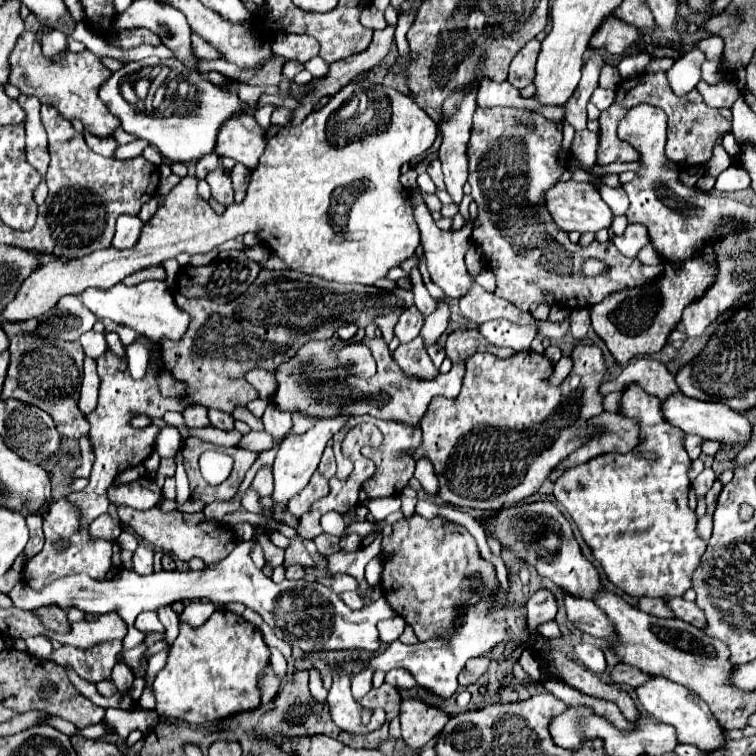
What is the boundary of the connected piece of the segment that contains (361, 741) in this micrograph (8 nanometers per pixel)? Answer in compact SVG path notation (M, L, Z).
M385 722L378 731L359 736L349 735L340 729L340 734L336 737L336 739L342 741L342 743L346 743L346 745L350 745L350 747L355 749L379 749L379 747L388 739L388 725L389 722Z

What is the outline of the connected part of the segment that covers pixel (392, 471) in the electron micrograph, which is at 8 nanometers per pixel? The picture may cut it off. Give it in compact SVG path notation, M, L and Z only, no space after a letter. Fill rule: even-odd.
M362 415L362 417L356 417L356 419L350 419L332 439L334 439L334 455L336 455L336 461L338 461L338 469L336 469L336 477L338 479L348 479L348 475L352 473L352 463L340 453L340 445L342 445L342 439L346 435L348 429L356 427L358 423L374 423L382 435L384 435L384 441L382 445L376 449L376 473L362 483L362 489L366 491L368 497L390 497L390 495L398 495L404 485L408 483L408 479L414 475L414 459L412 459L412 451L416 451L416 447L422 443L422 431L420 427L410 427L410 425L402 425L402 423L392 423L392 421L382 421L382 419L376 419L376 417L370 417L370 415Z

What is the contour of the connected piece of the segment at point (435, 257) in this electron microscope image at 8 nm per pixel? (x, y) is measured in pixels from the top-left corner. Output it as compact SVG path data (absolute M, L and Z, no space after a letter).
M410 189L410 203L412 203L412 213L414 219L420 227L422 233L422 247L424 247L424 259L426 259L426 267L428 273L432 277L432 281L442 287L442 291L446 293L446 297L462 297L472 283L472 277L466 271L464 265L464 255L466 251L472 247L472 227L474 227L474 217L476 217L476 203L472 201L469 205L470 221L460 229L460 231L442 231L436 227L428 207L424 207L424 199L422 193L418 189Z

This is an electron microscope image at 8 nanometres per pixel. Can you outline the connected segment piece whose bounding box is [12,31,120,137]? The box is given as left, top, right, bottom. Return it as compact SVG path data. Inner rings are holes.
M24 31L16 41L16 59L12 59L12 85L18 87L22 95L38 97L40 103L48 103L64 115L64 119L74 121L80 119L86 131L98 137L110 137L112 131L120 125L116 117L108 111L108 107L98 99L98 87L110 77L112 73L100 63L100 59L92 51L72 53L68 51L64 63L54 63L46 59L40 51L40 43L32 31Z

